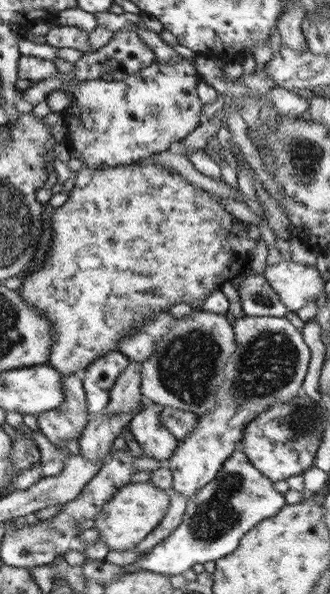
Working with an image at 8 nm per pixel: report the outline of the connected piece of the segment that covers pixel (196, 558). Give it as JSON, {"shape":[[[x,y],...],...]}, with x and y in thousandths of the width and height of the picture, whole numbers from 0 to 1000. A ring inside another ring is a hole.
{"shape":[[[721,751],[673,779],[633,813],[591,828],[567,845],[564,857],[536,889],[494,911],[427,934],[403,956],[485,966],[494,970],[545,968],[594,949],[694,934],[724,907],[803,874],[827,872],[864,850],[858,833],[827,822],[824,810],[809,806]]]}

